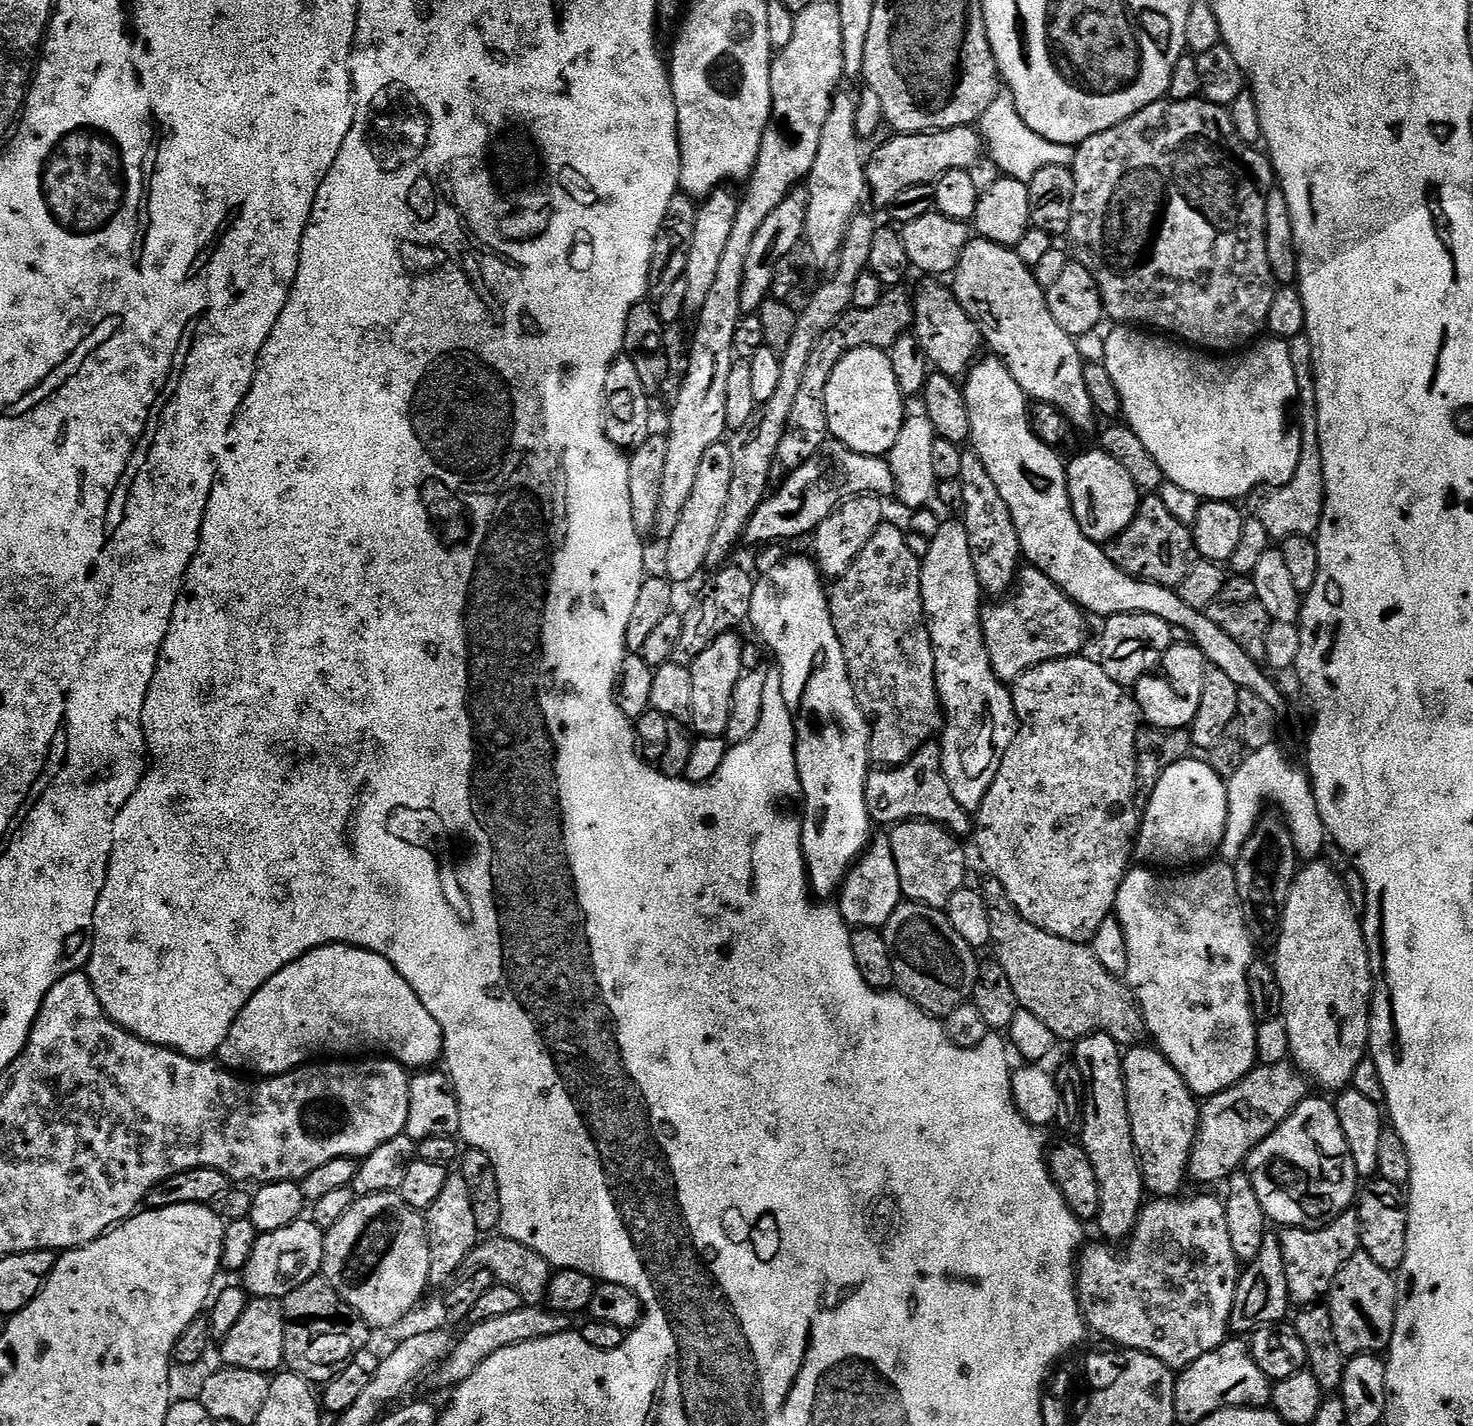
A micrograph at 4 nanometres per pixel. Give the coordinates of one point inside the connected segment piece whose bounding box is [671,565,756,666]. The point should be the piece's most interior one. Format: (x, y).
(724, 603)

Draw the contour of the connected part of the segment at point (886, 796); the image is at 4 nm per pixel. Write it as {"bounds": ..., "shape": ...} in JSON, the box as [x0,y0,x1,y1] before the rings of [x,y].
{"bounds":[866,742,974,838],"shape":[[[936,742],[924,744],[904,764],[897,768],[877,767],[866,778],[866,806],[868,815],[877,825],[895,826],[903,820],[933,820],[947,828],[957,838],[971,837],[974,832],[973,817],[950,794],[946,774],[942,770],[942,754]]]}

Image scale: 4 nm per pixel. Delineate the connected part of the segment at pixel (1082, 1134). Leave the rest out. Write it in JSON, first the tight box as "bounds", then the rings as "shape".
{"bounds":[1074,1032,1146,1241],"shape":[[[1095,1032],[1089,1036],[1075,1041],[1076,1055],[1074,1061],[1078,1070],[1082,1072],[1085,1083],[1083,1103],[1083,1124],[1078,1135],[1079,1143],[1084,1145],[1086,1154],[1090,1158],[1090,1166],[1094,1166],[1094,1175],[1098,1178],[1098,1194],[1100,1195],[1100,1209],[1094,1221],[1095,1227],[1100,1227],[1100,1232],[1105,1241],[1127,1241],[1131,1236],[1134,1226],[1140,1217],[1140,1211],[1146,1203],[1146,1189],[1144,1175],[1140,1169],[1140,1160],[1136,1156],[1134,1138],[1130,1130],[1130,1110],[1126,1102],[1126,1082],[1124,1081],[1124,1058],[1121,1045],[1117,1044],[1110,1034]]]}

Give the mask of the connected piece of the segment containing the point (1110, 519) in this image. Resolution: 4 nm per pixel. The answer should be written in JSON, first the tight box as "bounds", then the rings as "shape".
{"bounds":[1066,450,1142,542],"shape":[[[1099,450],[1084,452],[1066,464],[1068,470],[1068,497],[1072,503],[1072,513],[1086,538],[1097,542],[1113,540],[1130,522],[1134,522],[1136,511],[1140,509],[1142,493],[1134,478],[1126,474],[1123,466],[1118,466],[1110,454]]]}

